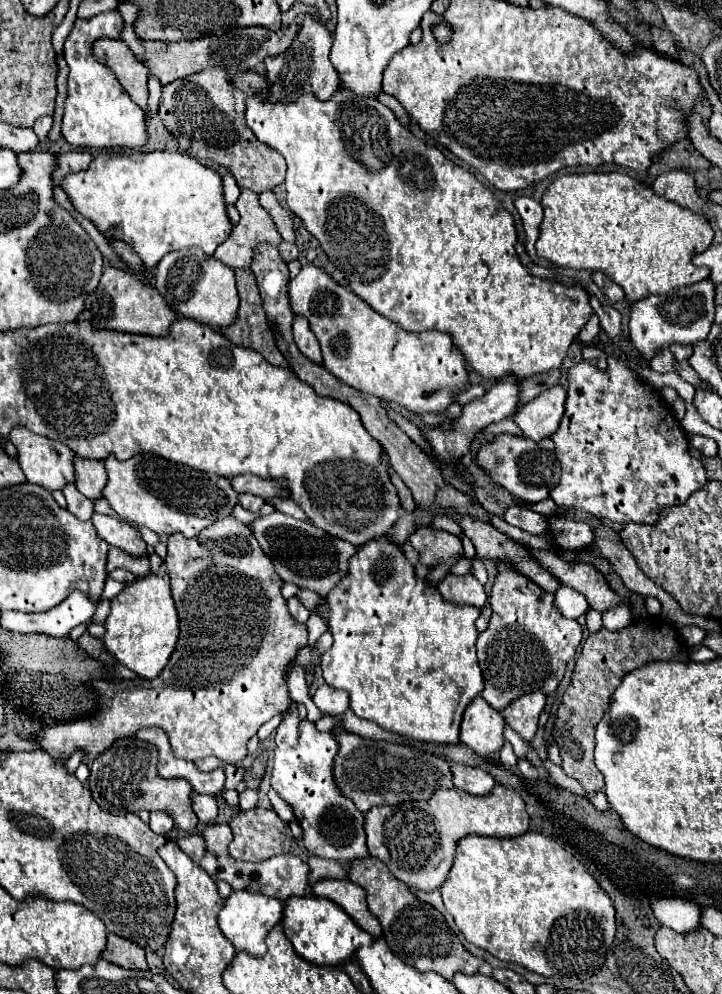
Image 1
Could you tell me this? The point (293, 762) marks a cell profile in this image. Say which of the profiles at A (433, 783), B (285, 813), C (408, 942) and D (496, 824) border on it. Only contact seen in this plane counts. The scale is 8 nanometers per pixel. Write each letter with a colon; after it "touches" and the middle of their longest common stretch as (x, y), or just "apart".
A: touches (335, 782)
B: touches (285, 801)
C: touches (356, 859)
D: touches (365, 834)

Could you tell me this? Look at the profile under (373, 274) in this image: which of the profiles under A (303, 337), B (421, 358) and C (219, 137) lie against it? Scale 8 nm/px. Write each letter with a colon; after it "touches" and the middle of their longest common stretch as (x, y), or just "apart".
A: apart
B: touches (408, 329)
C: touches (260, 139)

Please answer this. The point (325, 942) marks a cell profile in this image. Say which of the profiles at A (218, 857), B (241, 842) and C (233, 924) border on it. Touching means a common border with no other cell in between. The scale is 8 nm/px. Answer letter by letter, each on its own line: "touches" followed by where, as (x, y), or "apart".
A: touches (295, 896)
B: apart
C: touches (281, 913)

